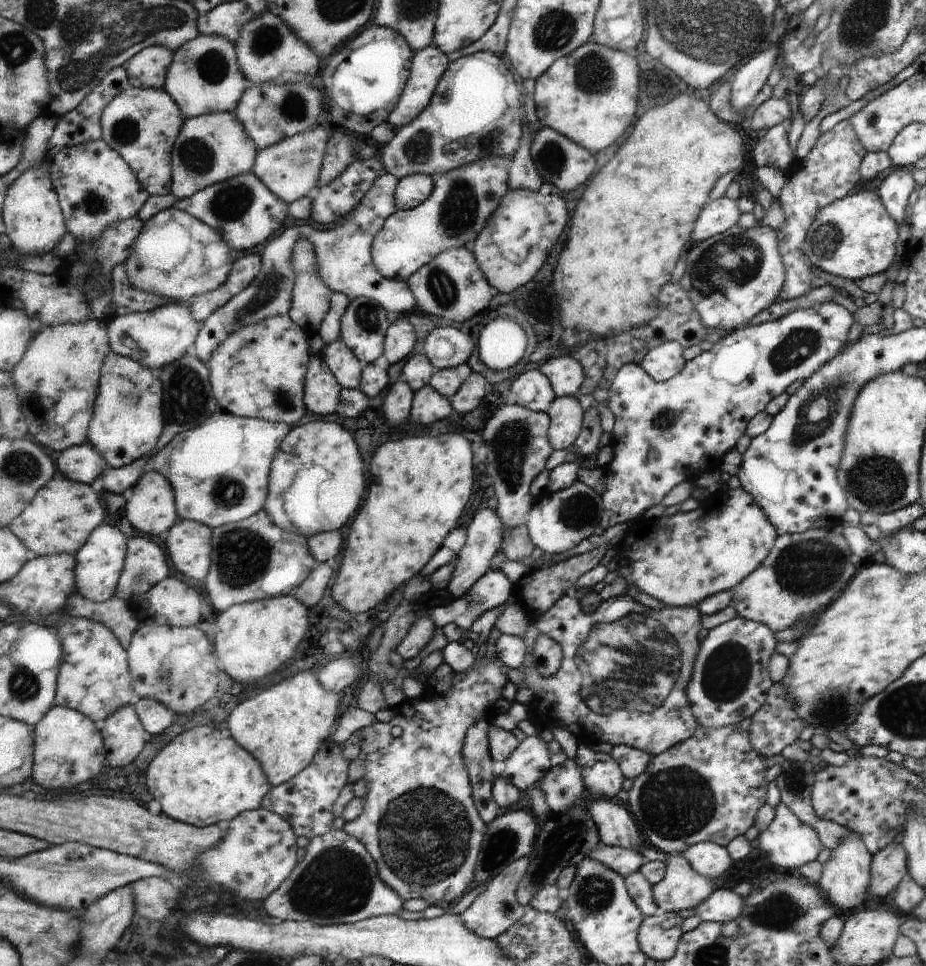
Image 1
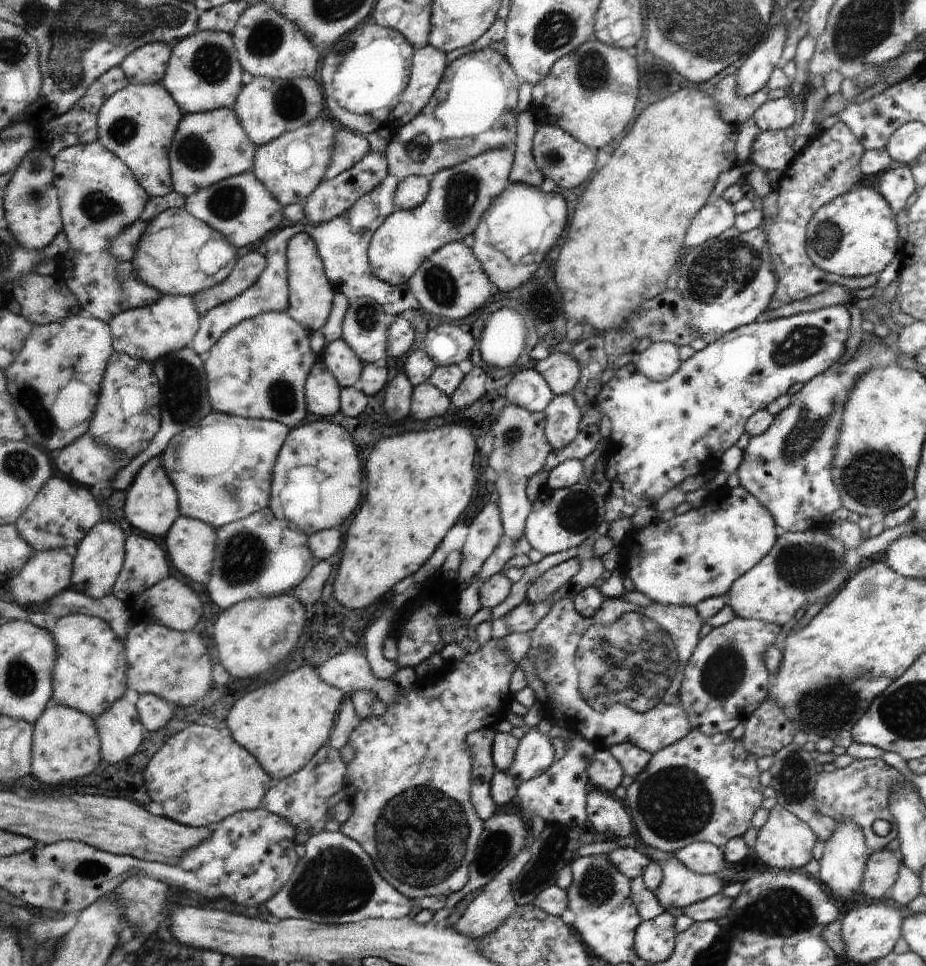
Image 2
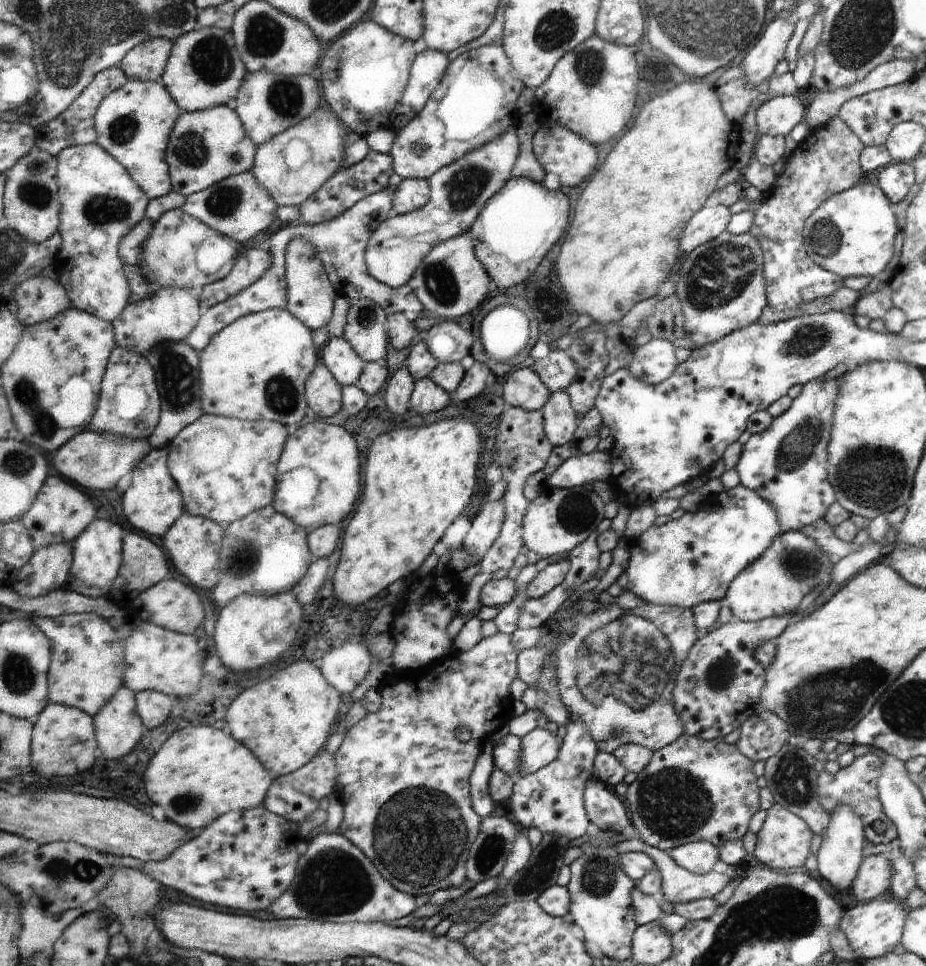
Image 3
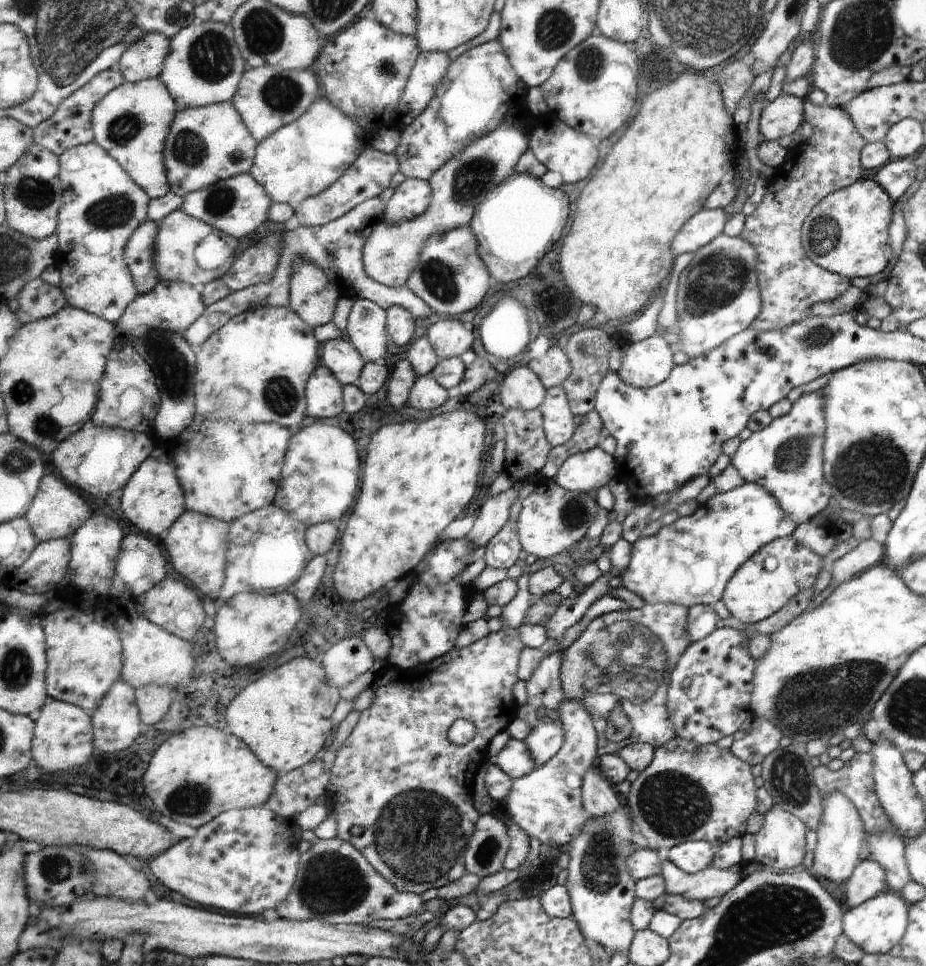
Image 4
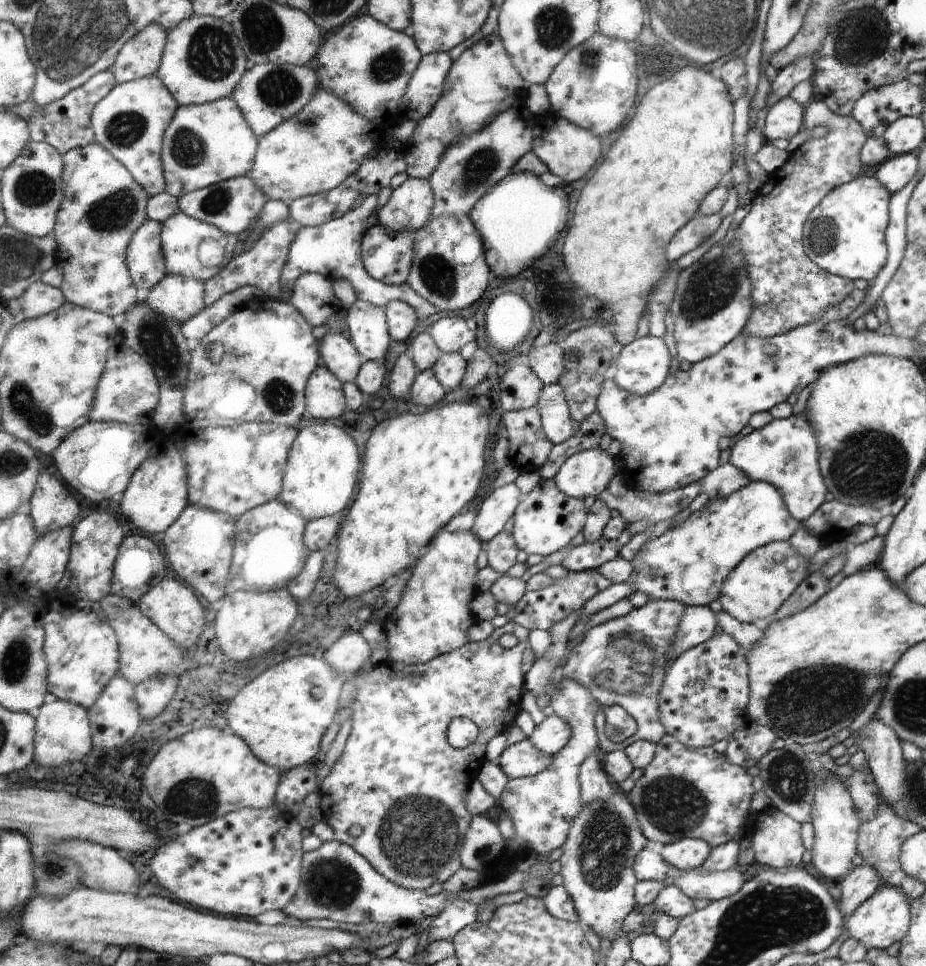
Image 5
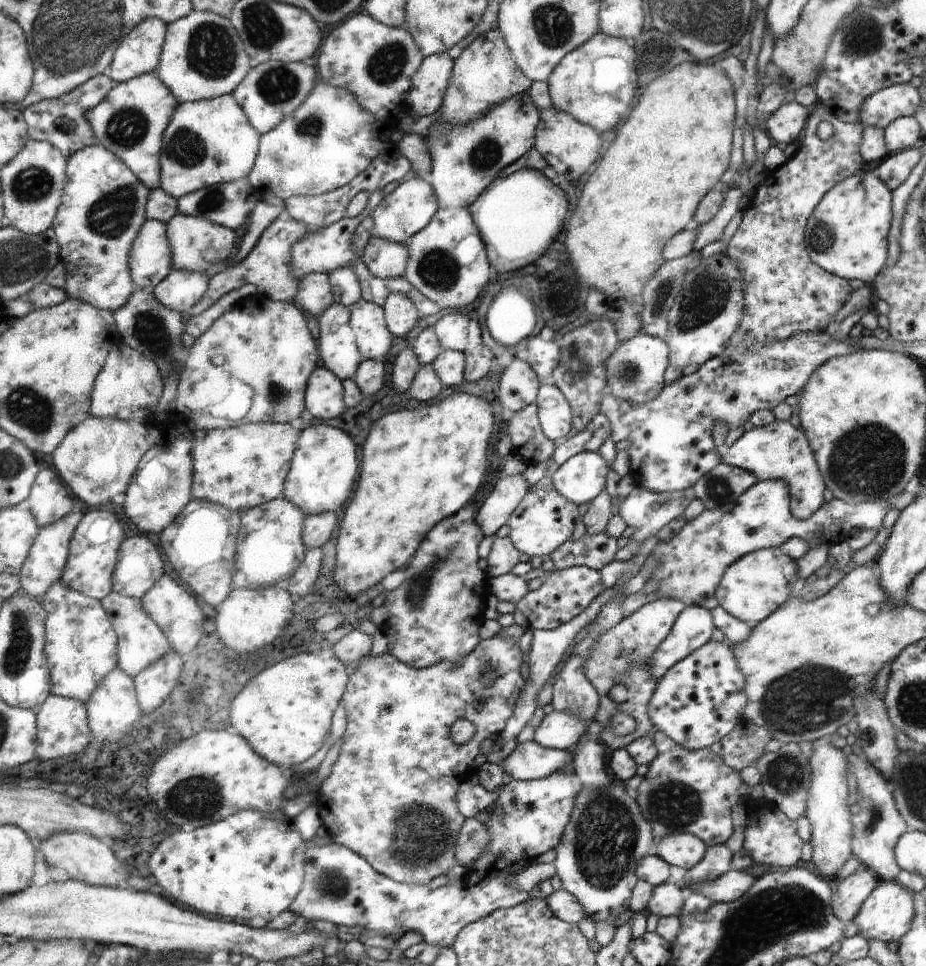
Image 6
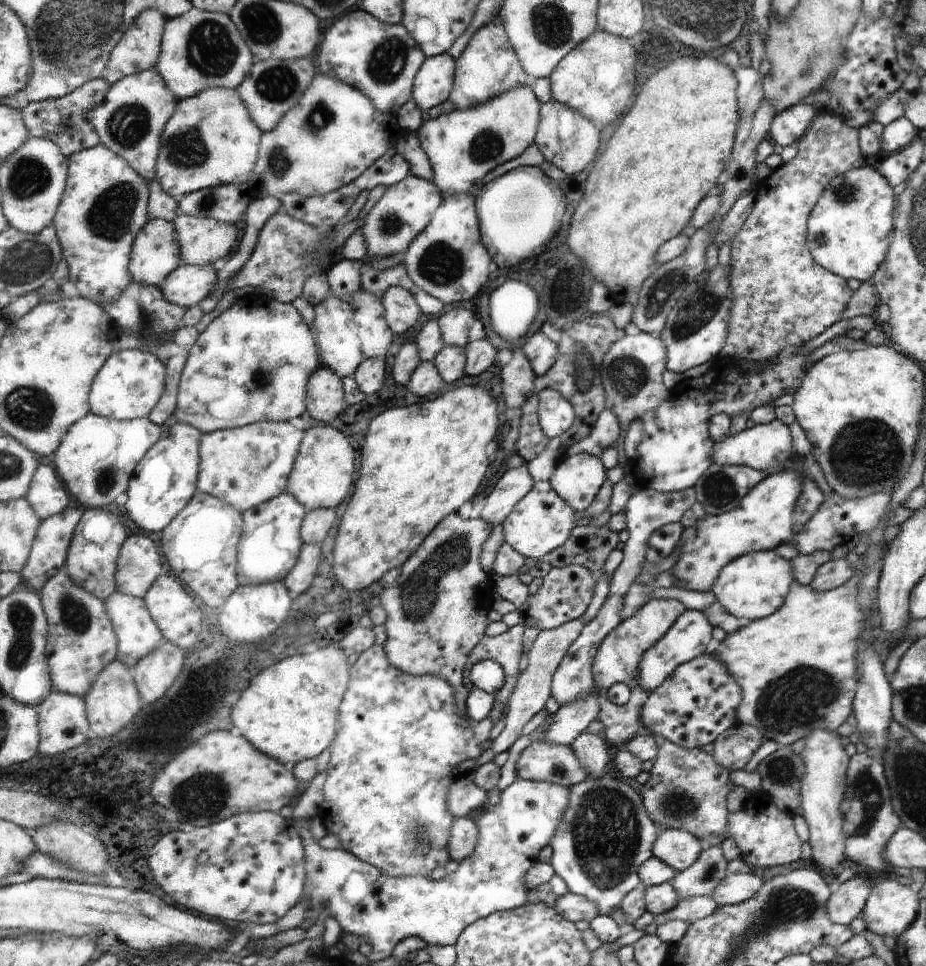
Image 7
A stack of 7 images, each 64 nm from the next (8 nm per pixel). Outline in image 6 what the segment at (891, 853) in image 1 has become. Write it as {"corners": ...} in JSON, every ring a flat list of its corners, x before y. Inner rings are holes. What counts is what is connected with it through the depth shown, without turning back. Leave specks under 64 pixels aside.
{"corners":[[861,868,847,878,837,878,835,882,837,882,837,886,833,892,833,914,843,924,847,924,847,922,853,922,853,918,861,910,863,902,877,888,879,878,871,870]]}

